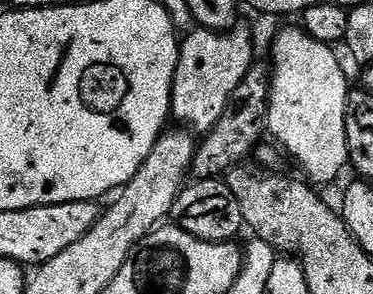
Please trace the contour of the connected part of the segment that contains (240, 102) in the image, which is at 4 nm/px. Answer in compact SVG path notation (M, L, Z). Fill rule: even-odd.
M262 59L255 60L248 75L244 75L240 87L236 87L236 91L232 91L232 99L228 99L228 107L220 121L216 123L216 127L212 127L212 131L197 142L192 166L193 176L197 180L212 181L221 178L239 163L245 162L242 160L249 153L251 156L251 153L263 140L266 108L270 105L271 74L272 69L267 62L265 65Z

